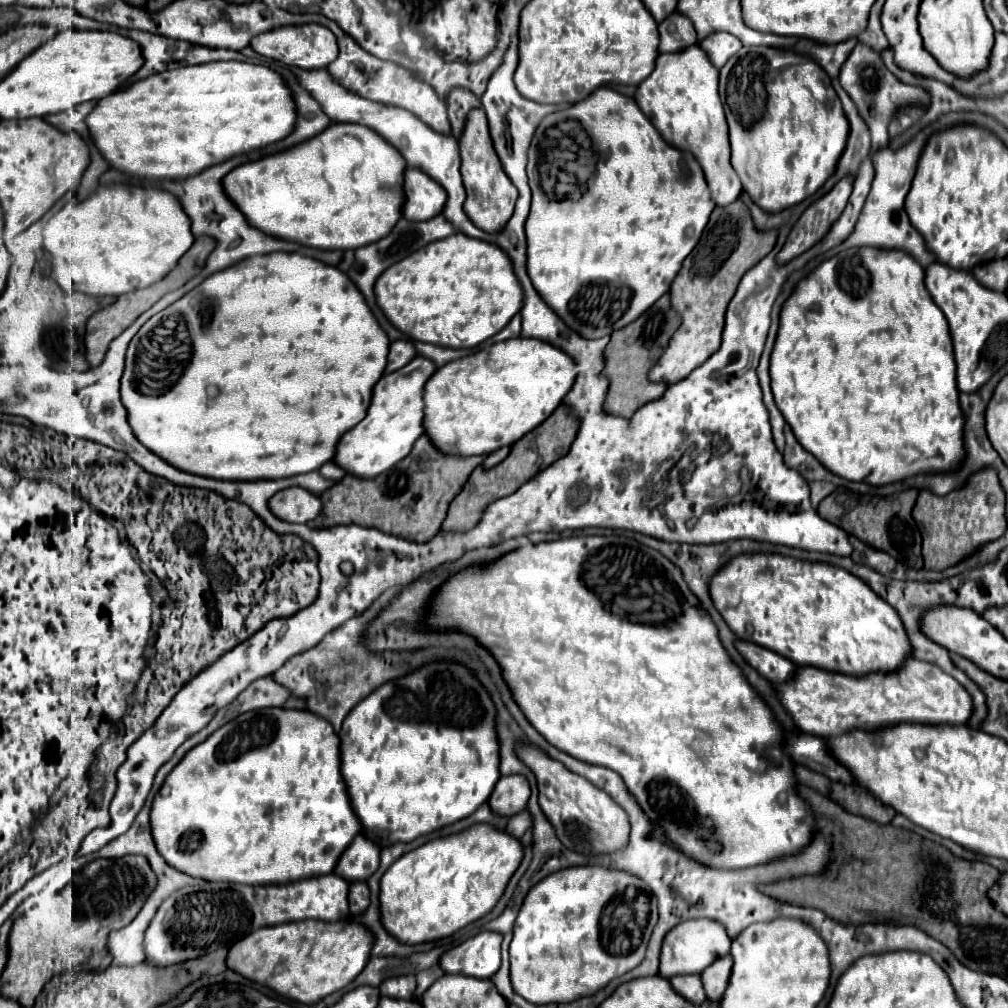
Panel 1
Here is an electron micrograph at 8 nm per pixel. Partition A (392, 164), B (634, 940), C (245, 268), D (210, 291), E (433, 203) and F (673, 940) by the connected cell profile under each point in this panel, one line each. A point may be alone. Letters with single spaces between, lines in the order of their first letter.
A
B
C D
E
F

